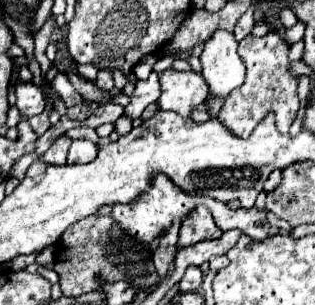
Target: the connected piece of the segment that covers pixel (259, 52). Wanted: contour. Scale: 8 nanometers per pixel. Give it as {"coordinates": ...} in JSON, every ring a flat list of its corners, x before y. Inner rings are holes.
{"coordinates":[[267,33,263,37,247,35,239,43,239,55,247,65,247,79,245,83,225,99,221,111,219,111,219,121,229,127,235,135,247,139,255,125,269,113,275,113,277,119,277,129,281,133,287,133,291,123,295,121,295,115,299,111,299,97,297,97,297,85,299,85,299,75,291,73,291,61,289,61,289,47,281,39,279,33]]}

